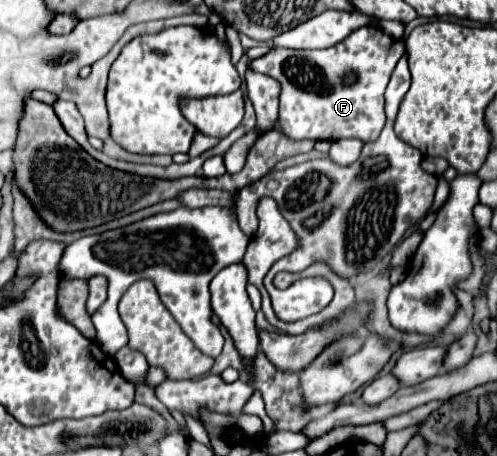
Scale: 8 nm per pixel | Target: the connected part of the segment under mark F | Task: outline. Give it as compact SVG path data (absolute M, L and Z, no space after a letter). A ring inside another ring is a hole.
M373 24L357 28L351 36L347 36L347 40L341 40L325 50L273 48L269 54L251 60L249 68L269 74L281 82L283 92L279 102L279 122L289 138L359 138L363 142L371 142L377 140L383 130L383 92L401 54L403 42ZM345 72L357 72L357 82L353 86L341 84Z

